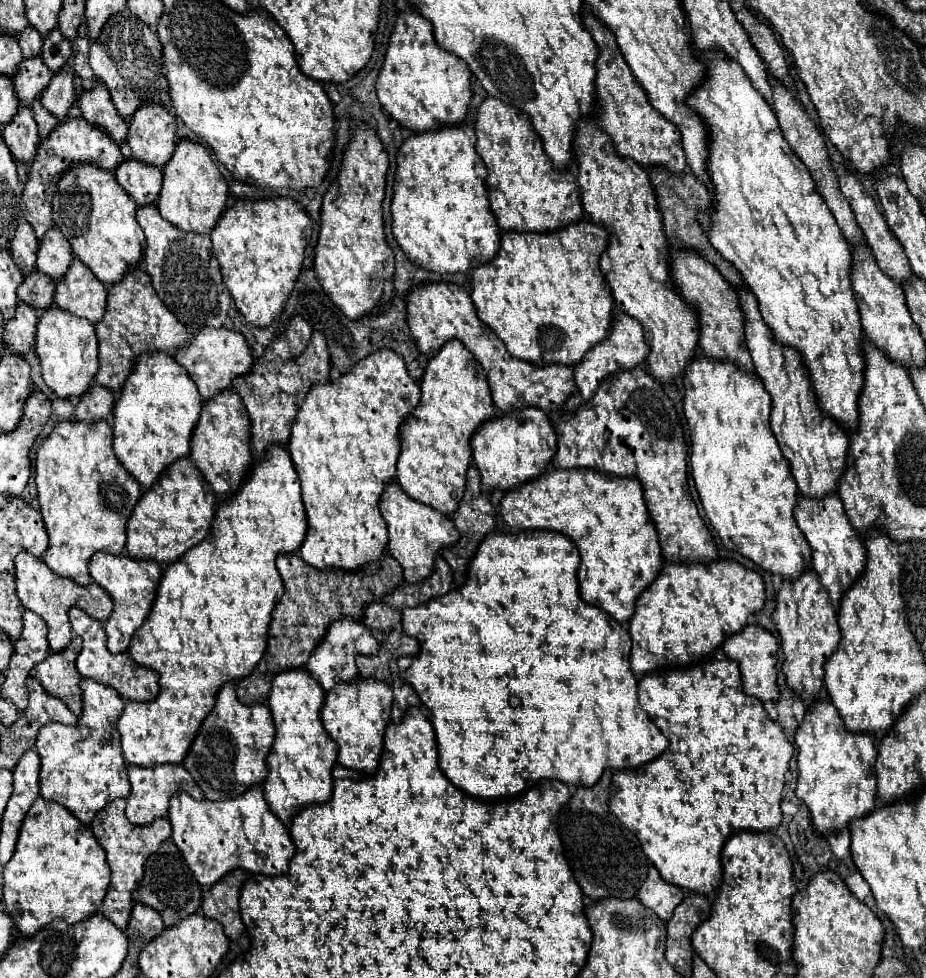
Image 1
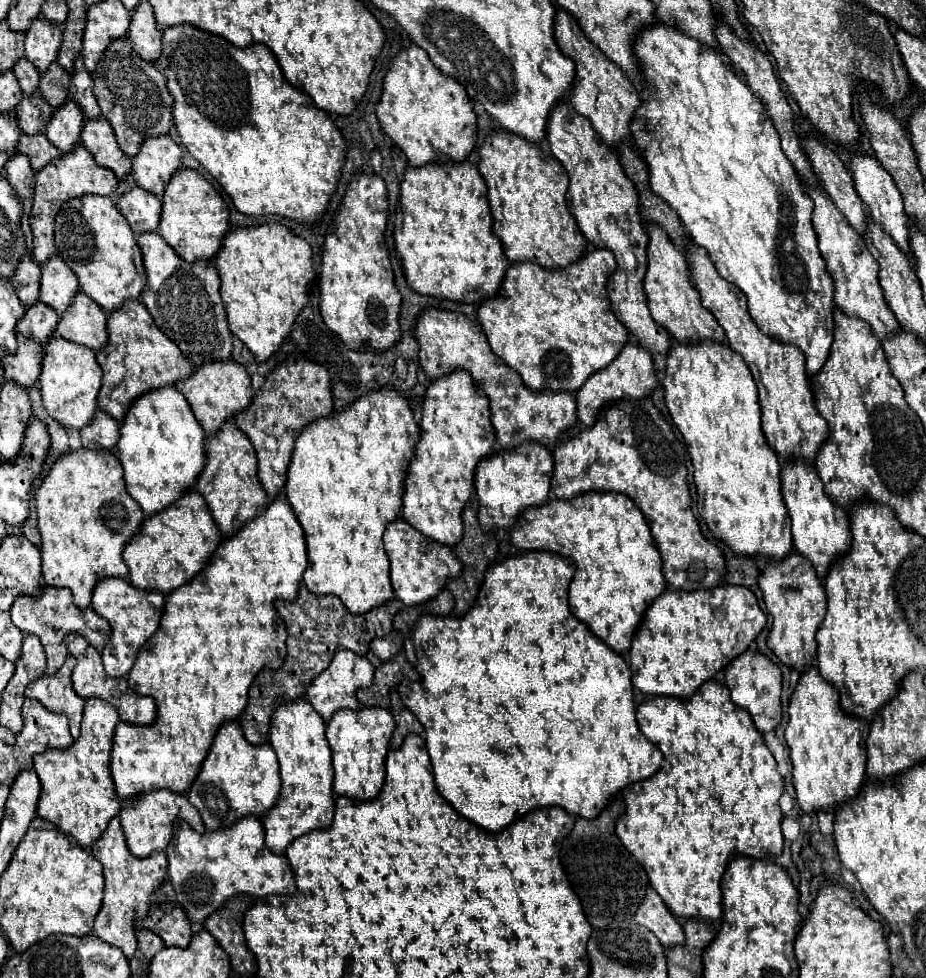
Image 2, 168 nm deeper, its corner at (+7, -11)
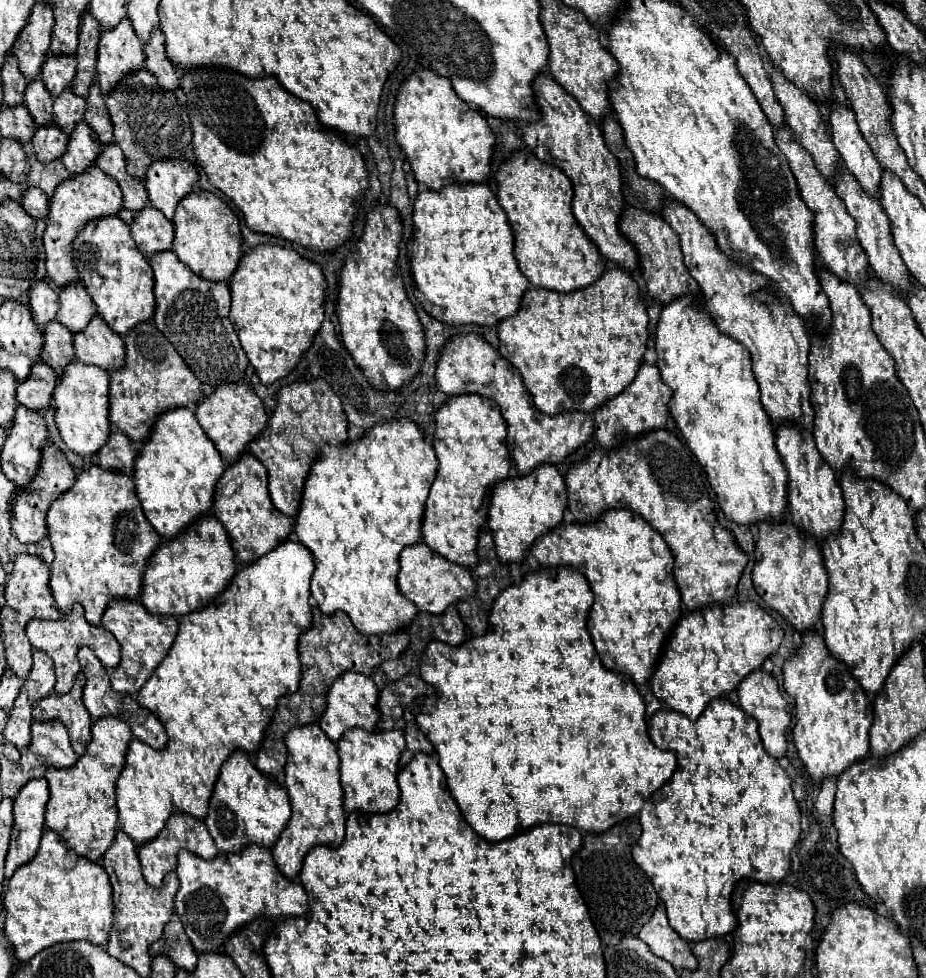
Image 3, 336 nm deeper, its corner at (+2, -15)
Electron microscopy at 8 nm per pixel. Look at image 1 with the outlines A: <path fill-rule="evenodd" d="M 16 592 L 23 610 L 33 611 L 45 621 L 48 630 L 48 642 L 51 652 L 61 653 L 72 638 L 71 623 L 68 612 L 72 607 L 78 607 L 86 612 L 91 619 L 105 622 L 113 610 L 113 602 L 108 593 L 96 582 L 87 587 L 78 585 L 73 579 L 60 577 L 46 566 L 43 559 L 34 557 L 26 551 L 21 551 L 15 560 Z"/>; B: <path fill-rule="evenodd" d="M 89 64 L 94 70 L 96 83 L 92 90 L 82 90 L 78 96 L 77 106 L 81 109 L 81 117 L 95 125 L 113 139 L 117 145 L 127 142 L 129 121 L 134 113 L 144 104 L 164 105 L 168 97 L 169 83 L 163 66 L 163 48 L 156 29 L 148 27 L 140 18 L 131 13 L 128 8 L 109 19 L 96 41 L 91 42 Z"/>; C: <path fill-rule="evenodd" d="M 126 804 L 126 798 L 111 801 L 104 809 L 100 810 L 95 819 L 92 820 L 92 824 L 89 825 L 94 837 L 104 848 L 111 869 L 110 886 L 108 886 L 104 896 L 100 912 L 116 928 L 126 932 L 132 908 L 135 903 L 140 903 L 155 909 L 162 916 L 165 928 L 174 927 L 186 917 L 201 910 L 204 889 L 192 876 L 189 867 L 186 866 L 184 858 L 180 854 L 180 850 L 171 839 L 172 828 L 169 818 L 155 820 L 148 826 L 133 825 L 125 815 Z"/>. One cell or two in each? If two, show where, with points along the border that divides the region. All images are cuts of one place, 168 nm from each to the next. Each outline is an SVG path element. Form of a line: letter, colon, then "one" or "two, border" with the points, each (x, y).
A: one
B: two, border (96, 80), (107, 89), (115, 109), (128, 123)
C: two, border (170, 838), (168, 837), (145, 863), (142, 879), (138, 888), (131, 895), (135, 902)

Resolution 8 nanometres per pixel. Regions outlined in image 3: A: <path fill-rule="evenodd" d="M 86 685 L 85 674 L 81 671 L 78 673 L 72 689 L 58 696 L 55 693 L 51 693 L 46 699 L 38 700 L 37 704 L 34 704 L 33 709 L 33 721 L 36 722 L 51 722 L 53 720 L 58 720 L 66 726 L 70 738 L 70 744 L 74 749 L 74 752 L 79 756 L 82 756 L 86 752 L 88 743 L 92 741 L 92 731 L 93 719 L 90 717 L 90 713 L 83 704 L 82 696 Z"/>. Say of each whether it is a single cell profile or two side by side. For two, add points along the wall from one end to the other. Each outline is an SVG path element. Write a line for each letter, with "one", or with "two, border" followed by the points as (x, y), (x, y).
A: one

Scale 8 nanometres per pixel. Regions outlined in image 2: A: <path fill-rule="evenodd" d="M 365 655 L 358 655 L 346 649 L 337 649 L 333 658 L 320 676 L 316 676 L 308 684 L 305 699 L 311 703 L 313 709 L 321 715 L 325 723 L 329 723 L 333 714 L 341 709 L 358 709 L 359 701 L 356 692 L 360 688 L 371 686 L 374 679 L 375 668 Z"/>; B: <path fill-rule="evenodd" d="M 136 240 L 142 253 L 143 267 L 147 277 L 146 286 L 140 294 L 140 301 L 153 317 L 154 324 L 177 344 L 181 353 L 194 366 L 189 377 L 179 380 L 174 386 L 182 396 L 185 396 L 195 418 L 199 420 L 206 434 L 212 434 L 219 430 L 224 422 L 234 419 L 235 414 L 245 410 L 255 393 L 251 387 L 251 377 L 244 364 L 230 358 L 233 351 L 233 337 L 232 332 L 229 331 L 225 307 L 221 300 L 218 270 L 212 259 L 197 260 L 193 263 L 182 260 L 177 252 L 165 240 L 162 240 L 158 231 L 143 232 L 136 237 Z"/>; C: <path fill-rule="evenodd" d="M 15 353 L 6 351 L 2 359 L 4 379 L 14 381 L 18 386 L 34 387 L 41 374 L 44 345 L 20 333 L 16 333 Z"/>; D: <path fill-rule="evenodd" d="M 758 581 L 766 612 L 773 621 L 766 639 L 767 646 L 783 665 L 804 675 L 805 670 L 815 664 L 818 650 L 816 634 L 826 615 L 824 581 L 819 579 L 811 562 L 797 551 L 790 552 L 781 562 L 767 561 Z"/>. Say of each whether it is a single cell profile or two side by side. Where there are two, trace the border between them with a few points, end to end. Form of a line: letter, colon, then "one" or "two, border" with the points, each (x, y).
A: one
B: two, border (230, 359), (211, 360), (194, 367)
C: one
D: one

